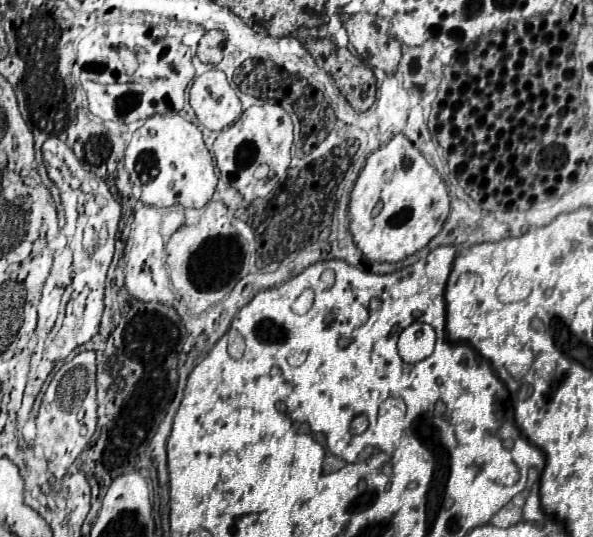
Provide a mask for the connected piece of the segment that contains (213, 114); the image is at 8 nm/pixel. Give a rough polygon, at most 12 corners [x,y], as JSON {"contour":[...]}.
{"contour":[[217,67],[193,79],[189,105],[211,131],[243,111]]}

